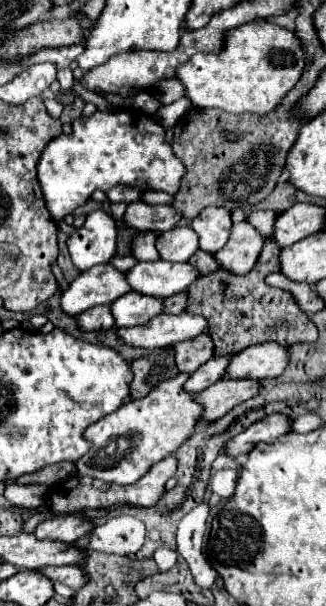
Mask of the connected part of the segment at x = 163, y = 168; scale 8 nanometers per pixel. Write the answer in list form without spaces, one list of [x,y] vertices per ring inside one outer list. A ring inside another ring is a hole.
[[[122,108],[122,110],[112,110],[110,114],[106,112],[94,112],[90,118],[78,118],[74,120],[74,132],[60,134],[54,138],[42,152],[40,162],[38,162],[38,180],[46,198],[46,206],[52,214],[54,220],[62,220],[66,214],[82,206],[96,188],[100,190],[110,190],[116,184],[126,184],[126,186],[140,186],[140,188],[150,188],[150,190],[162,190],[168,194],[176,194],[180,188],[180,180],[186,172],[184,164],[174,156],[172,146],[164,140],[164,130],[152,118],[150,114],[138,110],[138,108]]]

